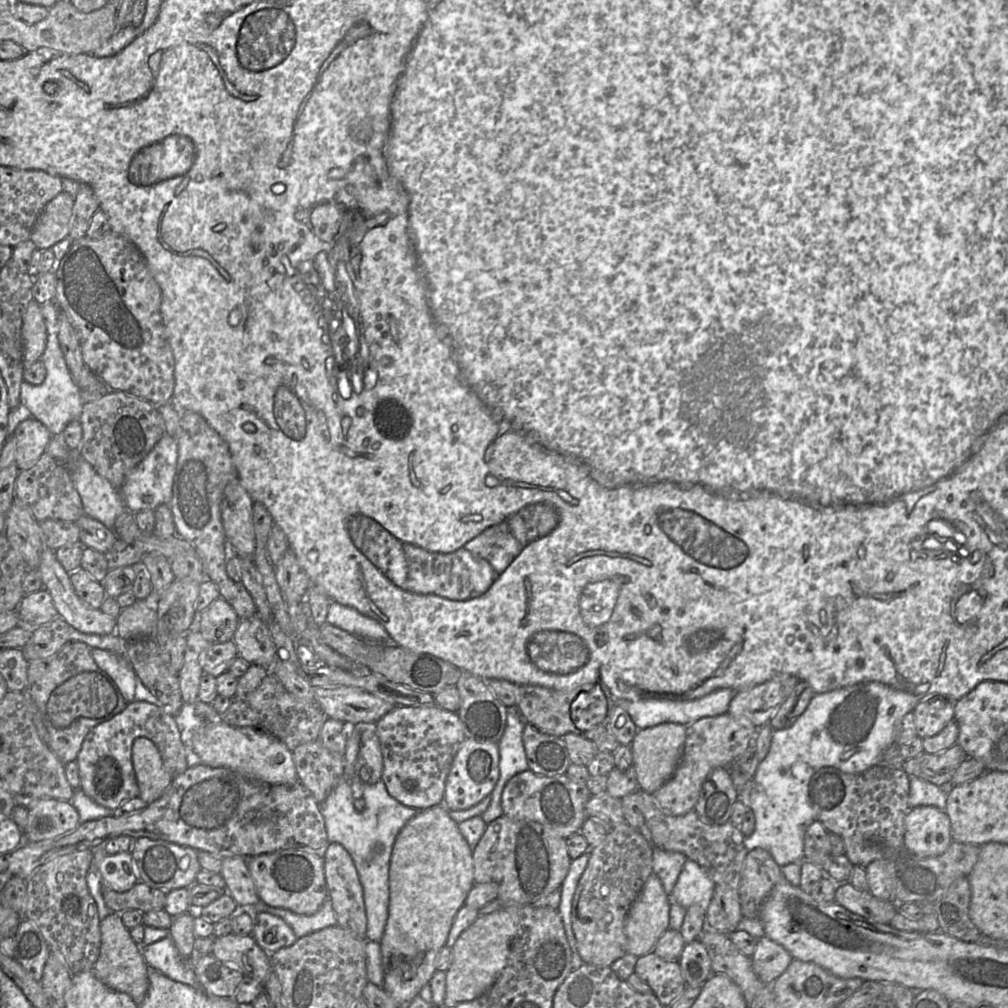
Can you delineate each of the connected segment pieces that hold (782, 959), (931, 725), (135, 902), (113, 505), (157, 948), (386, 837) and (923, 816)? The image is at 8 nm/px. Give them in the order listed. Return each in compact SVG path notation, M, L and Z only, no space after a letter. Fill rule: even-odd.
M765 935L757 939L752 967L764 984L772 984L793 960L789 952Z
M944 697L921 700L912 711L917 736L921 739L932 737L954 720L955 702Z
M139 881L126 892L116 892L103 884L101 887L104 901L114 913L126 910L138 910L146 913L152 910L164 910L166 895L164 891L152 888Z
M165 434L126 477L120 490L115 489L106 478L99 475L76 451L73 451L70 462L63 464L69 470L80 495L84 514L113 529L116 518L126 509L137 513L143 510L155 510L158 506L171 502L177 460L178 441L175 437Z
M170 935L142 947L142 954L149 966L170 979L204 992L195 975L192 959L184 959L180 956Z
M362 723L348 728L348 738L345 751L345 769L344 778L336 785L329 796L320 804L320 810L325 820L327 837L329 843L338 843L342 845L351 855L355 867L357 869L360 882L363 887L363 896L367 917L367 932L366 939L374 942L380 942L385 926L388 920L389 913L389 869L392 856L393 845L398 833L402 830L405 824L413 818L419 810L405 806L392 798L386 789L383 781L378 781L374 784L364 784L361 779L359 783L362 786L362 797L365 801L365 809L358 812L354 807L354 797L352 794L352 779L358 775L358 769L361 764L359 762L359 750L361 744L361 734L363 732Z
M933 806L910 808L904 818L904 842L906 847L920 857L935 857L943 854L952 842L950 820L944 810Z

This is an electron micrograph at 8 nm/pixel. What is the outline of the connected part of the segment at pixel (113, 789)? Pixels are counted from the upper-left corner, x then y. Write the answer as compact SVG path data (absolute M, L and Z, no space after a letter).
M132 701L127 704L122 712L96 725L86 735L77 756L81 790L96 803L112 811L125 801L137 798L139 796L139 787L132 763L132 747L134 741L141 737L150 739L156 745L161 754L165 769L172 776L183 773L191 766L191 750L182 741L176 717L167 714L156 704L144 701Z

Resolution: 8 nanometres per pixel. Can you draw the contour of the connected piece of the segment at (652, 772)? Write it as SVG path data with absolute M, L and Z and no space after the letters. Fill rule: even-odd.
M662 723L637 731L630 747L640 790L653 795L671 779L682 757L685 740L686 726L677 723Z

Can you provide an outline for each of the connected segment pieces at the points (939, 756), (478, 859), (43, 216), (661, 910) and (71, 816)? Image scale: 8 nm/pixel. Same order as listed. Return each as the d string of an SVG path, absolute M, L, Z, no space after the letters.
M956 743L939 753L922 752L907 759L903 762L902 769L910 776L948 789L955 771L966 759L967 754Z
M501 816L487 825L473 851L474 882L497 883L497 899L504 905L534 904L561 889L571 861L566 839L551 829L532 820Z
M62 191L44 207L29 238L38 249L48 250L69 236L74 202L74 197Z
M652 873L645 882L640 894L631 905L625 918L626 951L636 957L652 952L659 937L669 928L670 895L664 890L659 877Z
M40 799L28 809L25 842L38 842L60 837L75 830L80 822L79 814L70 801Z

